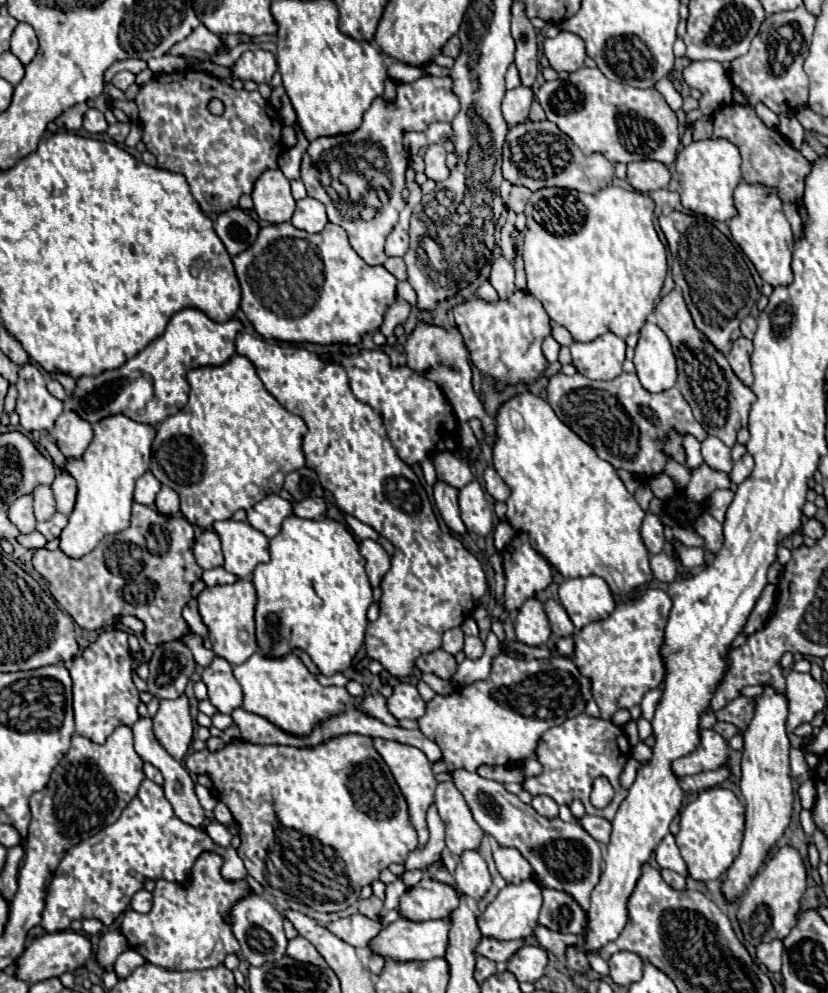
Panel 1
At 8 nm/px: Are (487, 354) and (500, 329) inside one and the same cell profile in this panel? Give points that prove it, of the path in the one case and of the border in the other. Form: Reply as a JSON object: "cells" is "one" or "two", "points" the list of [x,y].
{"cells":"one","points":[[491,338]]}

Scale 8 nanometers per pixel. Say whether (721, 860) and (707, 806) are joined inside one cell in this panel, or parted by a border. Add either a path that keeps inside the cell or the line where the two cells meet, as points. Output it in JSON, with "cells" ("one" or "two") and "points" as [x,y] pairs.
{"cells":"one","points":[[713,833]]}

